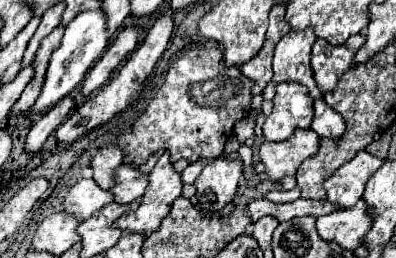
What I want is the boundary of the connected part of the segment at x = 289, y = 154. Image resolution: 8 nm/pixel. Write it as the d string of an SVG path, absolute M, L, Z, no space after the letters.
M295 129L295 133L281 143L263 141L259 147L261 163L267 169L267 175L279 181L285 175L295 175L299 165L313 157L319 149L319 135L311 129Z

